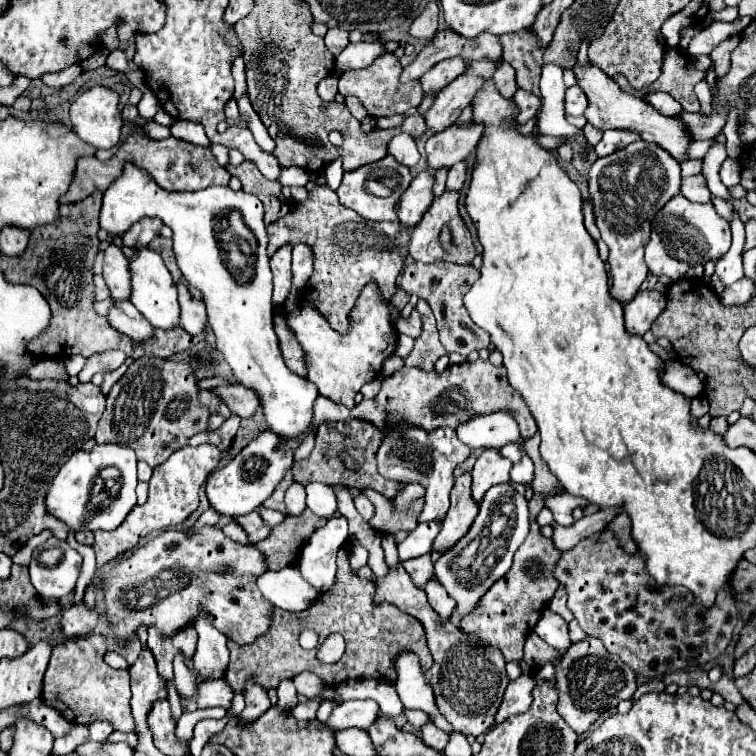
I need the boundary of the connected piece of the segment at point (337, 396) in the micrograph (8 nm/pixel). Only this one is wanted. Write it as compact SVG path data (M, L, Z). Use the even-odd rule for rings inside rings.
M367 283L351 313L353 325L347 335L337 333L329 325L327 317L311 301L303 301L303 305L299 305L297 313L293 315L297 319L293 319L289 325L297 333L297 339L305 351L307 377L317 385L323 397L345 407L355 407L355 395L359 393L359 389L379 377L383 361L395 353L399 337L391 321L393 317L389 311L389 303L391 301L383 297L381 289L375 283Z

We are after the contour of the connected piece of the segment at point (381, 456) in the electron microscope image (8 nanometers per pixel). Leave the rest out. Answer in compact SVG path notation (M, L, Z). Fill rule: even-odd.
M387 423L387 427L383 429L381 447L377 451L377 465L379 473L385 479L421 483L427 489L427 493L425 493L425 507L419 519L433 521L445 517L445 511L449 507L449 491L453 487L453 471L459 463L463 463L469 457L471 451L473 451L471 447L459 443L451 427L425 431L411 423L399 423L399 425Z

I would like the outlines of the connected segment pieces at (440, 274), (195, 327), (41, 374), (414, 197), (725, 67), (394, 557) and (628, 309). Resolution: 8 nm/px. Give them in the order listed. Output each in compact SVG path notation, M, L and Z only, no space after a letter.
M411 263L409 267L405 267L405 273L401 275L399 287L405 289L411 295L419 295L423 297L429 307L433 309L433 315L437 319L437 329L439 329L439 339L443 343L443 347L453 353L461 353L461 355L469 355L475 349L483 349L489 347L491 339L487 335L487 331L483 331L481 327L477 327L471 317L467 315L467 309L463 305L463 295L471 289L471 285L479 279L479 269L475 269L473 265L457 265L457 263Z
M176 285L181 303L181 329L191 335L199 335L207 327L207 307L203 299L193 299L187 291L187 285Z
M39 359L33 367L27 370L27 375L32 379L57 379L57 381L69 381L69 375L65 371L63 361L53 359Z
M421 171L411 187L403 193L403 199L399 201L399 221L401 225L417 225L429 205L433 203L433 185L435 177L429 171Z
M733 33L728 39L721 42L711 53L710 58L715 64L717 77L723 77L730 69L731 51L737 47L741 39L740 34Z
M383 535L383 551L385 551L385 561L389 567L397 567L401 561L399 561L399 555L397 555L397 545L395 545L395 539L393 535Z
M639 291L631 303L625 305L627 331L633 335L645 335L651 323L665 311L667 295L659 291Z

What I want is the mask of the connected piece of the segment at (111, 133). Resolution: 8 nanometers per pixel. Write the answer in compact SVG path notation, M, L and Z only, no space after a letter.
M95 85L71 103L71 125L79 139L97 147L111 149L119 143L119 133L123 127L119 111L119 93Z

